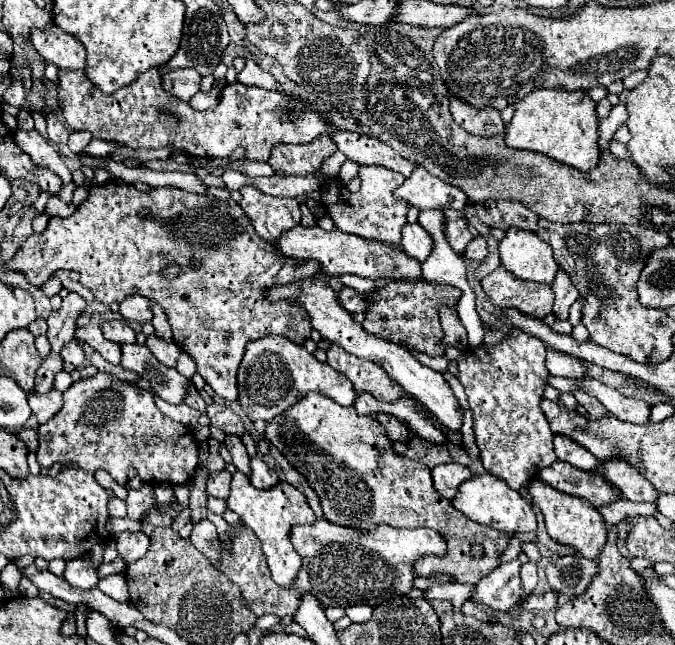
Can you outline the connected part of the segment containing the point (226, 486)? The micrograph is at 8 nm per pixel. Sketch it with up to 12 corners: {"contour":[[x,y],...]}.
{"contour":[[226,470],[206,480],[206,494],[226,500],[230,496],[230,478]]}

